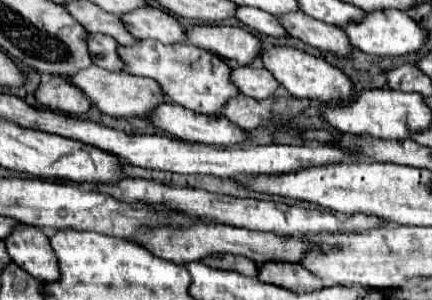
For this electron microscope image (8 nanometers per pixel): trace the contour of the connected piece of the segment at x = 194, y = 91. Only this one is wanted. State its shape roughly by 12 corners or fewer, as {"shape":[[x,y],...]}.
{"shape":[[191,43],[119,45],[123,71],[163,95],[215,115],[231,69]]}

